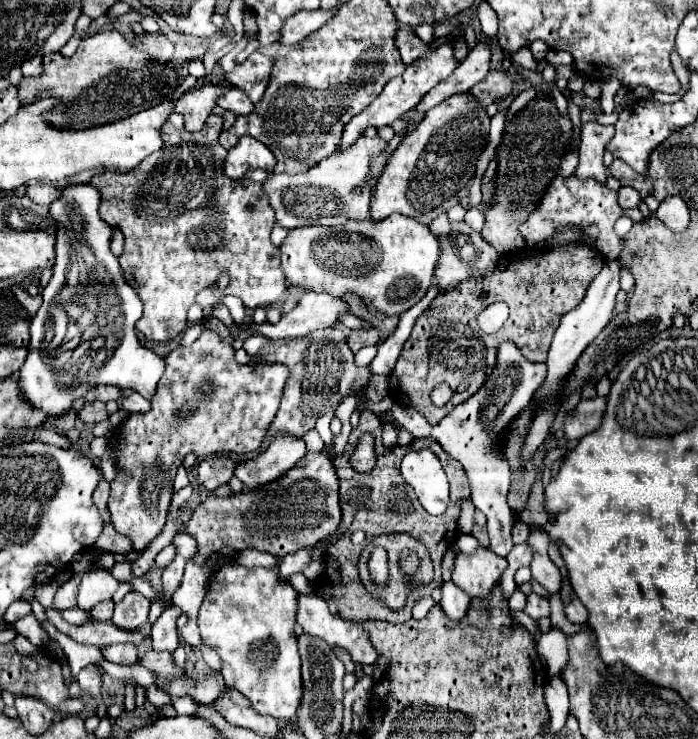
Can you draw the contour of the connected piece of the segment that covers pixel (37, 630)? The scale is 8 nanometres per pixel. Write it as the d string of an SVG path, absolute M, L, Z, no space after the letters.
M27 615L27 617L19 619L19 621L15 621L13 629L15 633L25 635L33 645L41 647L41 625L39 625L39 621L33 615Z

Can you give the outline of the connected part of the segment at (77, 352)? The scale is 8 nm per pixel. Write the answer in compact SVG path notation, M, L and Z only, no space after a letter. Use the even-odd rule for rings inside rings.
M87 183L69 185L63 197L51 205L51 215L61 223L55 245L57 261L53 279L43 289L43 305L31 319L29 355L17 375L21 397L49 417L61 417L71 411L75 399L83 397L91 385L117 385L119 389L133 389L151 399L165 371L165 359L143 347L135 335L135 323L141 319L143 303L123 281L119 261L109 249L113 229L99 217L99 191ZM87 311L95 313L95 317L105 317L113 327L89 331L87 339L67 339L69 323L79 321ZM55 335L63 343L53 345ZM71 341L75 347L65 347Z

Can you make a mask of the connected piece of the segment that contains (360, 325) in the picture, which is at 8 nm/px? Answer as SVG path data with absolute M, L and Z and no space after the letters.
M347 313L347 317L343 317L341 323L343 323L347 329L371 329L371 327L373 327L371 323L367 323L367 321L355 317L353 313Z

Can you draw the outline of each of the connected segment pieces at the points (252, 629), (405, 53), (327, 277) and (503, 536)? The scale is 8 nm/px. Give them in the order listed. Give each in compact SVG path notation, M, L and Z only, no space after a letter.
M223 563L211 577L209 591L199 611L199 631L205 645L213 647L223 659L221 675L231 689L241 691L261 715L273 715L279 721L293 721L301 697L301 661L295 639L295 611L299 593L289 581L279 577L279 569L243 567L237 563Z
M397 31L395 45L397 45L399 53L401 53L403 63L407 63L407 65L415 63L417 57L421 57L429 49L429 45L425 45L423 51L417 51L417 35L415 33L407 33L407 31Z
M391 215L387 221L349 221L339 229L323 229L315 225L291 229L285 241L279 247L281 251L281 269L287 281L293 287L315 293L329 293L333 297L345 299L347 295L361 297L369 307L379 309L385 315L401 315L411 309L417 301L421 301L429 289L433 279L433 271L439 257L439 237L423 223L403 217Z
M501 343L497 353L497 365L491 373L491 377L483 383L483 387L465 403L457 405L439 425L429 425L425 417L409 409L407 405L393 405L393 417L407 429L413 437L427 437L431 435L437 439L447 453L451 453L455 459L459 459L467 471L469 483L471 483L471 501L473 505L487 515L487 533L489 533L489 545L493 553L507 557L513 541L511 541L511 529L513 529L513 511L507 505L507 493L509 493L509 481L511 471L505 461L503 451L497 447L497 441L509 421L533 399L533 393L539 389L539 385L547 377L547 365L545 363L531 363L527 361L519 349L515 349L513 343Z

